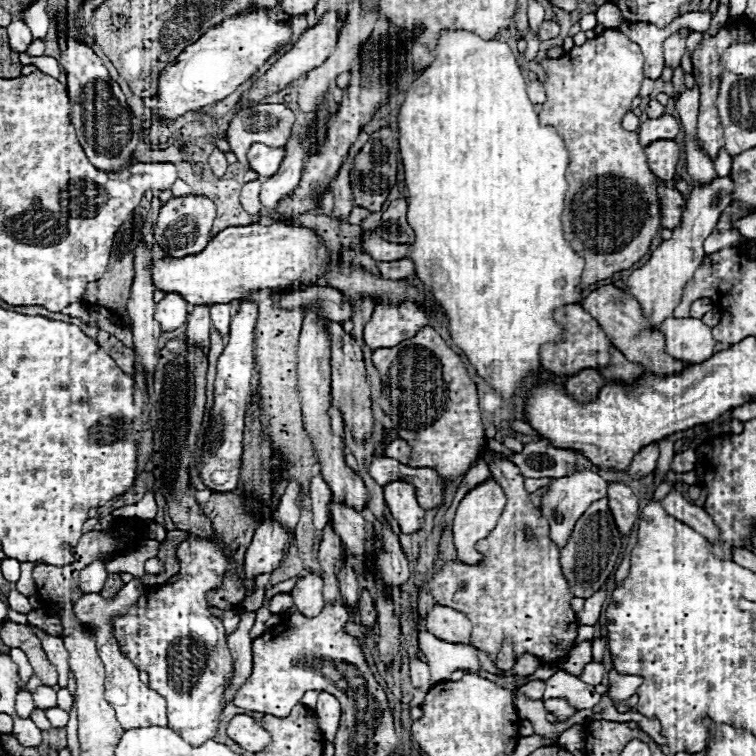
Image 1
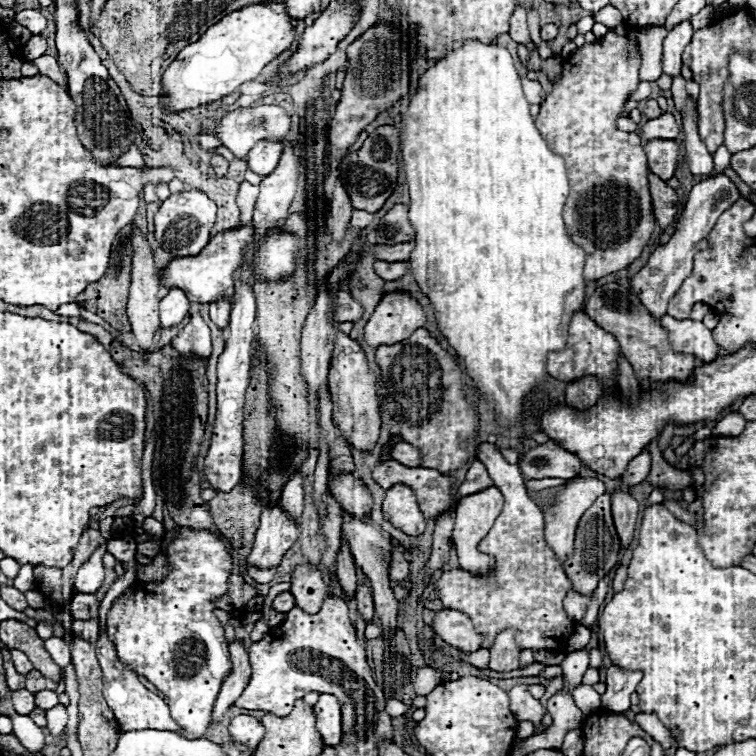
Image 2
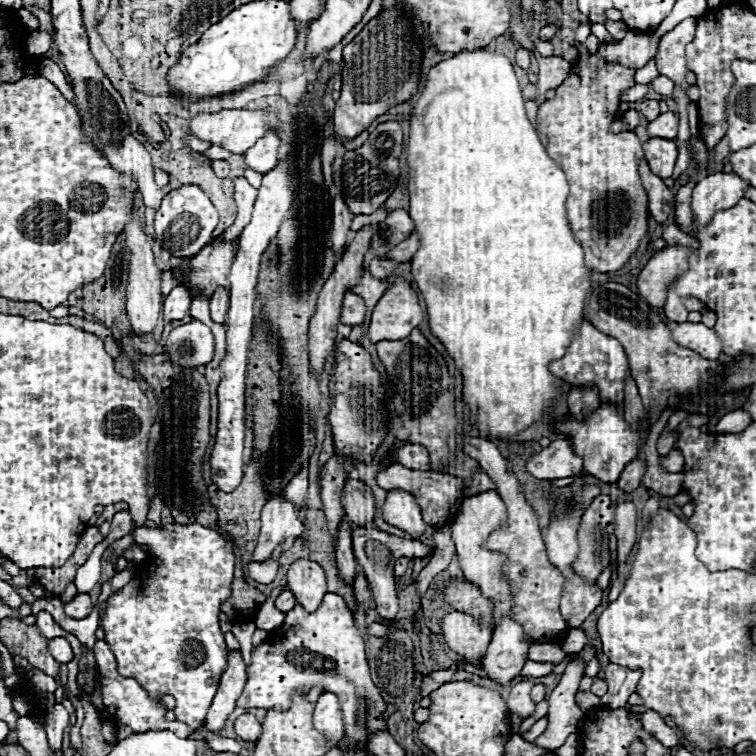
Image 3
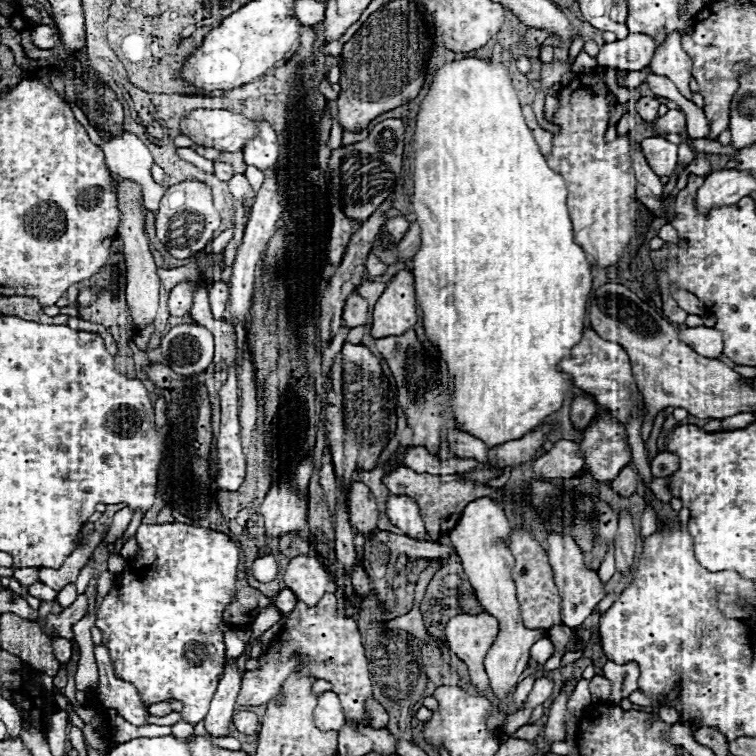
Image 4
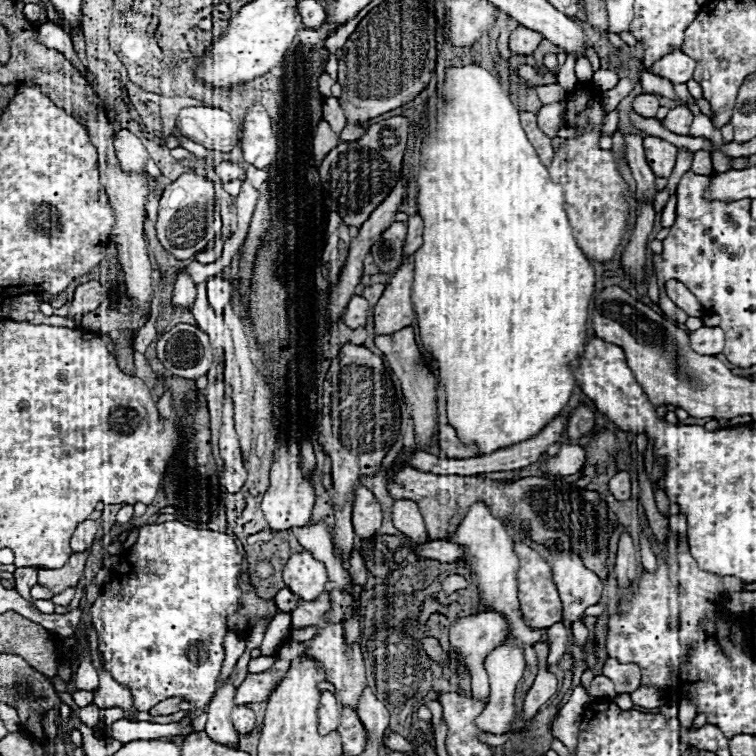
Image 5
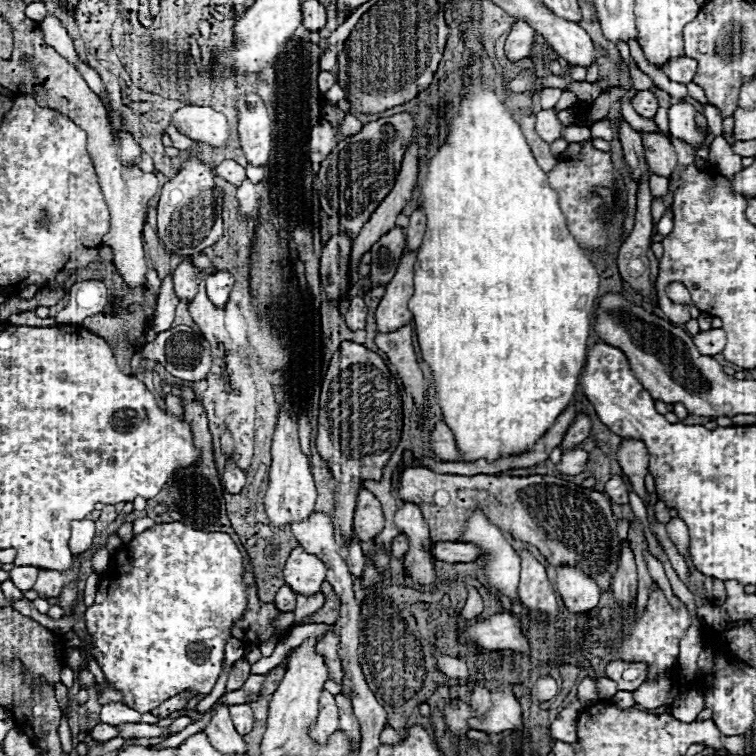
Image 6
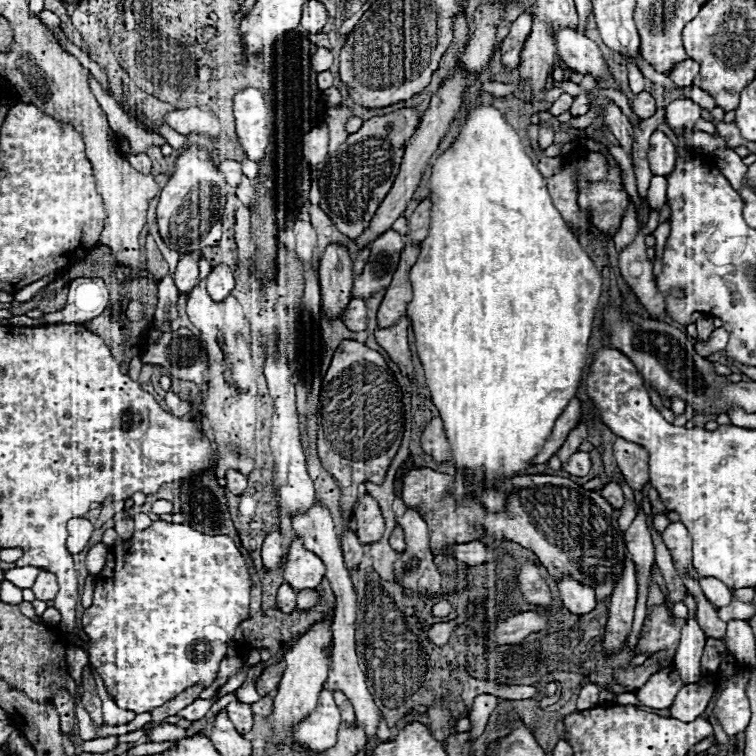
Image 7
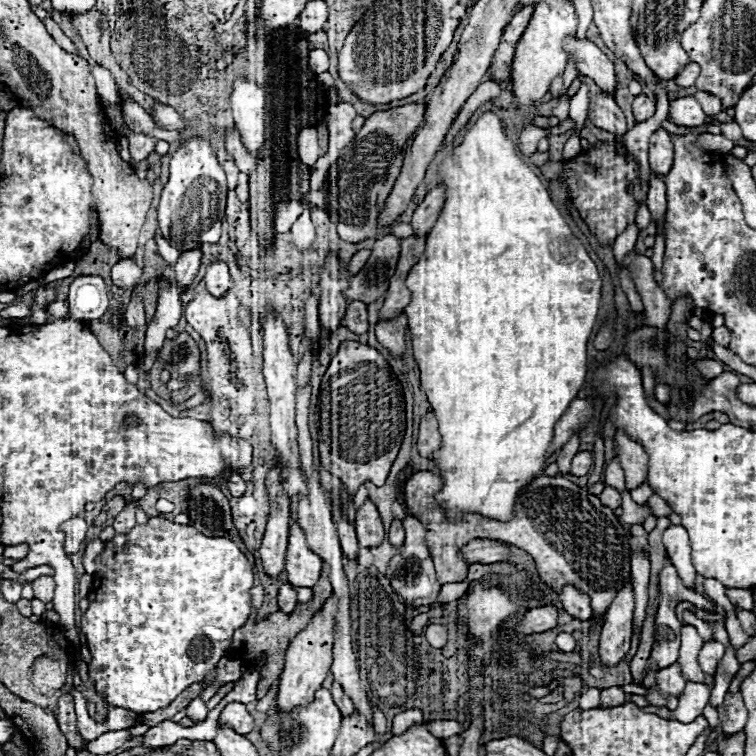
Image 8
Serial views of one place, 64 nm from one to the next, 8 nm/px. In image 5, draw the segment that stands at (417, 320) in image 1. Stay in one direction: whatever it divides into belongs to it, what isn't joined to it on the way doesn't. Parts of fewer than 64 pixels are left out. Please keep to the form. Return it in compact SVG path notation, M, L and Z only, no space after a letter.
M408 258L394 274L386 286L382 298L374 308L374 330L376 336L394 334L410 326L416 320L412 308L412 280L414 280L414 260Z

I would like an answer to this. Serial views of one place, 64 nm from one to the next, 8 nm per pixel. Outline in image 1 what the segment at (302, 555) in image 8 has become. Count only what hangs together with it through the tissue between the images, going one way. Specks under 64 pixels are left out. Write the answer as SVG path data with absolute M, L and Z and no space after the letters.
M318 574L302 576L296 582L290 596L294 598L294 608L298 612L302 612L304 616L318 616L318 612L322 612L322 608L324 608L322 578Z

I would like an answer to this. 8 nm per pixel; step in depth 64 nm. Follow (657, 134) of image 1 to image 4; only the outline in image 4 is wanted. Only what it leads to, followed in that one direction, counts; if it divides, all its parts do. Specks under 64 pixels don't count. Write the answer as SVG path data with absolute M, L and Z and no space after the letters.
M668 110L664 116L652 122L654 134L678 134L686 124L686 116L682 110Z

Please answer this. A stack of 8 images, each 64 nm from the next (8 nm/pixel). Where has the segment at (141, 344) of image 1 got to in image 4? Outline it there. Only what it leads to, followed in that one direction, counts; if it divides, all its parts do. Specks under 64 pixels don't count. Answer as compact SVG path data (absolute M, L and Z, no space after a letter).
M114 176L116 192L118 192L118 206L122 212L122 224L118 228L118 238L124 242L124 256L126 256L126 300L130 308L130 316L138 330L150 326L158 312L158 290L160 290L160 278L158 268L154 264L150 242L144 236L144 214L142 214L142 188L132 180L122 180Z

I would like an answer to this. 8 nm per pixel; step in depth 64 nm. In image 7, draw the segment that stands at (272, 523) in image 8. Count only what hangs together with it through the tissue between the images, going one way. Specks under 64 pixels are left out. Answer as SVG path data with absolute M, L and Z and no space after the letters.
M272 530L264 544L262 544L262 560L264 560L264 566L266 568L278 568L280 560L282 560L282 554L284 554L284 534L278 530Z

